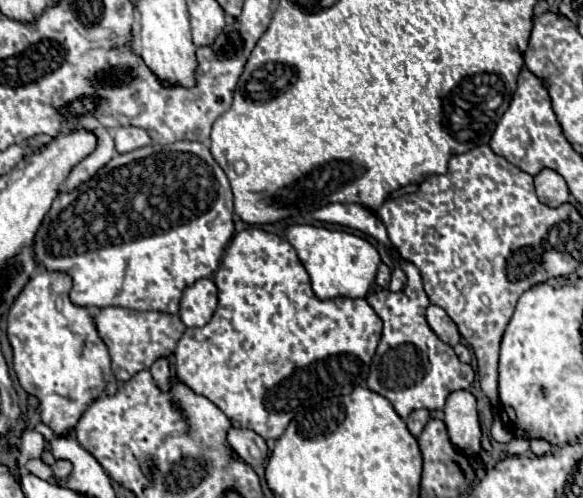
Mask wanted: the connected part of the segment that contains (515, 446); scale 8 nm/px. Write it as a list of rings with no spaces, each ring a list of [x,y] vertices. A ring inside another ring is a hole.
[[[511,439],[507,443],[507,451],[511,455],[525,455],[525,453],[529,453],[529,441],[527,439]]]

